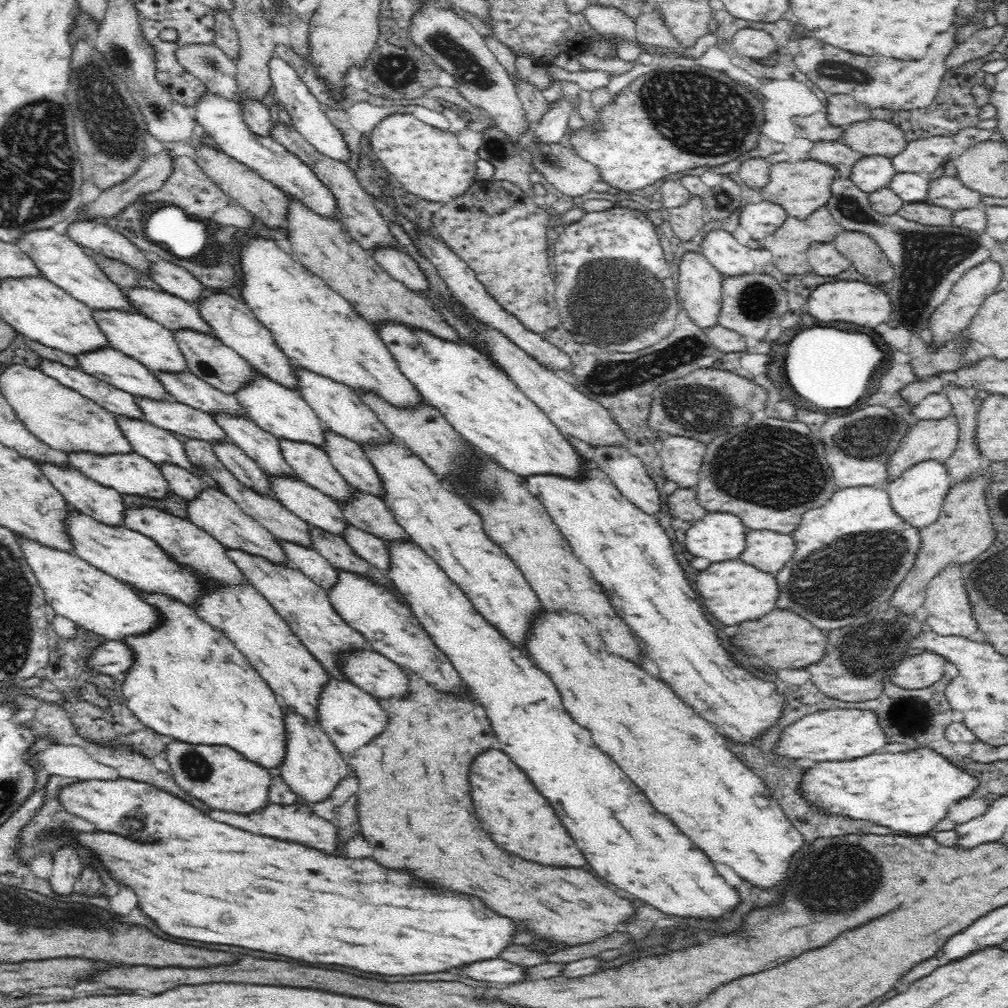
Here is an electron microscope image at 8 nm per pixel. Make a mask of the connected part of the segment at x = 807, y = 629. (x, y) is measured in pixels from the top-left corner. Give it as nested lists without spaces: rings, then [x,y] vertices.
[[[776,607],[757,619],[743,620],[736,626],[740,626],[740,634],[736,634],[736,642],[740,642],[744,650],[752,650],[750,653],[754,658],[764,660],[766,666],[770,664],[780,670],[802,669],[810,663],[818,662],[825,653],[826,631],[814,626],[807,618],[790,609]]]

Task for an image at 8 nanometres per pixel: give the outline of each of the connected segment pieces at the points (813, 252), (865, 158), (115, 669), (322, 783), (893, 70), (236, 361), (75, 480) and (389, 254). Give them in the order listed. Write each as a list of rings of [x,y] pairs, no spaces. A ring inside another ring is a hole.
[[[832,242],[810,244],[807,259],[814,273],[826,274],[826,276],[838,275],[851,265]]]
[[[863,155],[852,167],[849,179],[864,192],[888,187],[896,174],[891,159],[884,155]]]
[[[108,640],[99,646],[90,656],[90,665],[96,673],[117,675],[126,672],[134,664],[134,652],[128,644],[120,640]]]
[[[290,712],[290,716],[286,716],[286,737],[286,754],[280,766],[279,777],[300,801],[327,801],[341,779],[349,776],[347,761],[341,757],[341,753],[318,721],[308,722]]]
[[[955,23],[946,32],[936,35],[936,40],[932,42],[932,46],[928,46],[928,56],[914,60],[914,62],[900,62],[900,60],[878,60],[878,58],[868,58],[868,56],[860,56],[860,54],[848,54],[844,50],[838,50],[834,46],[828,46],[820,40],[814,38],[800,38],[800,50],[794,56],[794,64],[798,66],[798,70],[804,73],[810,80],[812,86],[822,95],[829,93],[849,94],[858,102],[862,101],[865,105],[872,108],[886,107],[896,110],[910,110],[916,107],[925,107],[930,104],[935,94],[938,94],[938,85],[942,84],[948,68],[944,66],[944,54],[954,48],[958,44],[959,27]]]
[[[184,329],[174,331],[174,335],[175,342],[188,363],[188,371],[214,388],[235,394],[238,390],[256,380],[257,370],[233,348],[224,345],[216,337]]]
[[[52,465],[42,466],[42,470],[80,514],[88,514],[108,526],[120,526],[124,522],[124,504],[118,492],[96,484],[73,467],[58,468]]]
[[[395,248],[375,249],[371,253],[376,263],[392,278],[419,295],[428,294],[428,279],[414,257]]]

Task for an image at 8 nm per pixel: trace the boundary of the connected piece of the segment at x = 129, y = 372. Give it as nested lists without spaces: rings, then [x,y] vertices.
[[[106,348],[106,350],[95,350],[92,353],[80,354],[76,358],[78,364],[82,366],[84,372],[92,374],[102,382],[108,382],[120,390],[126,390],[132,396],[146,398],[149,401],[172,401],[173,396],[166,391],[163,383],[160,382],[158,375],[151,371],[147,366],[144,366],[141,362],[138,362],[135,358],[128,356],[120,352],[120,350],[112,350],[112,348]]]

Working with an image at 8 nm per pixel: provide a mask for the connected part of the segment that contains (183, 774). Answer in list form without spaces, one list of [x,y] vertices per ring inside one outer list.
[[[174,741],[166,746],[165,751],[176,784],[206,806],[248,814],[268,804],[270,774],[254,762],[240,758],[234,750],[228,750],[228,746],[196,746]]]

